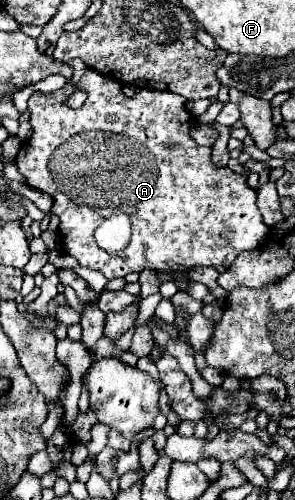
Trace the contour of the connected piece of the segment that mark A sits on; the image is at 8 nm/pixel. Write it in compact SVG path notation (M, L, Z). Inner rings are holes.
M74 58L68 62L72 68L74 68L74 78L58 92L54 94L42 94L42 92L34 92L28 100L28 110L30 110L30 124L34 128L34 134L32 138L22 144L18 156L16 156L16 162L18 162L18 170L28 178L28 184L40 192L46 192L54 198L54 206L52 206L52 212L60 218L60 236L62 236L62 250L70 256L74 256L80 266L86 266L86 268L92 268L92 270L98 270L102 272L108 280L112 278L124 278L126 274L130 272L142 272L142 270L158 270L158 272L166 272L166 274L178 274L178 272L188 272L190 268L194 266L224 266L228 268L232 264L232 260L236 260L236 256L244 250L250 250L250 248L256 248L268 234L268 226L262 222L262 214L260 210L256 208L256 192L246 184L246 176L242 174L236 174L232 172L230 168L216 168L212 164L212 148L208 146L198 146L192 136L190 136L190 126L192 126L192 118L190 114L186 114L186 108L184 108L184 98L182 96L176 96L172 92L162 92L162 90L140 90L136 92L132 98L128 98L124 92L122 92L122 84L112 80L110 76L104 76L96 70L92 70L90 66L86 66L80 58ZM74 86L82 88L88 92L88 100L84 102L82 108L78 110L72 110L68 106L64 106L64 100L68 96L68 90L72 90ZM112 214L128 214L130 220L132 220L132 238L128 242L128 246L120 252L106 252L102 250L96 240L94 240L94 230L102 224L104 218L110 218Z

